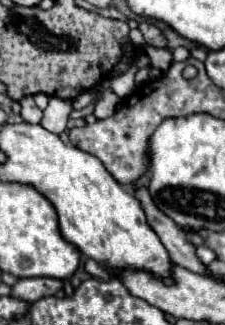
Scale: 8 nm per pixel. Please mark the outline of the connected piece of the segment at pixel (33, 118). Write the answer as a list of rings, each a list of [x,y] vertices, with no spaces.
[[[33,96],[23,98],[23,100],[21,100],[21,108],[23,108],[23,120],[25,120],[25,122],[29,122],[29,124],[39,124],[39,122],[41,122],[43,112],[35,106]]]

